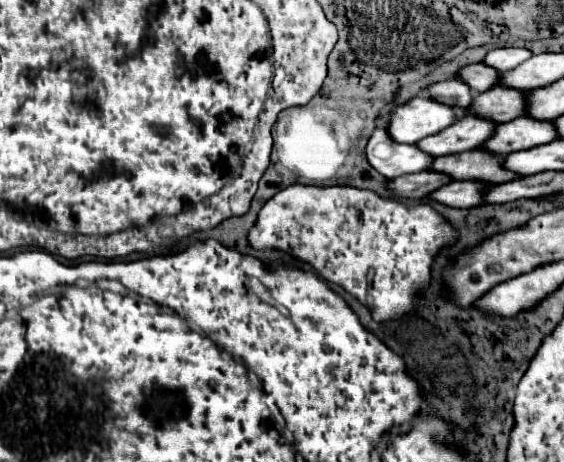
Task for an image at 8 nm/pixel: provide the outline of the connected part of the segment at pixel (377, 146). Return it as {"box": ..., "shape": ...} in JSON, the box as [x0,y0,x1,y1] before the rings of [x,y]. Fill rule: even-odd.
{"box":[365,124,433,180],"shape":[[[379,124],[365,146],[365,156],[371,168],[383,174],[387,180],[427,170],[433,158],[421,152],[413,144],[397,144],[387,136],[385,124]]]}

